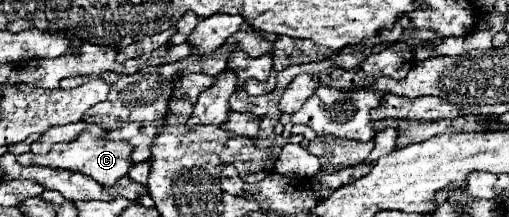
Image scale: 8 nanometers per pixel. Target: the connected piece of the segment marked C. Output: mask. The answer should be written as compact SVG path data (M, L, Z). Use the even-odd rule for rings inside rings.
M88 124L86 130L72 142L60 142L54 144L52 150L46 155L36 155L32 152L20 154L16 160L20 164L38 164L38 166L52 166L52 168L62 168L62 170L72 170L72 172L82 172L86 176L92 176L100 184L116 184L122 176L128 174L136 162L132 162L132 146L126 140L108 140L106 130L102 130L98 124Z

